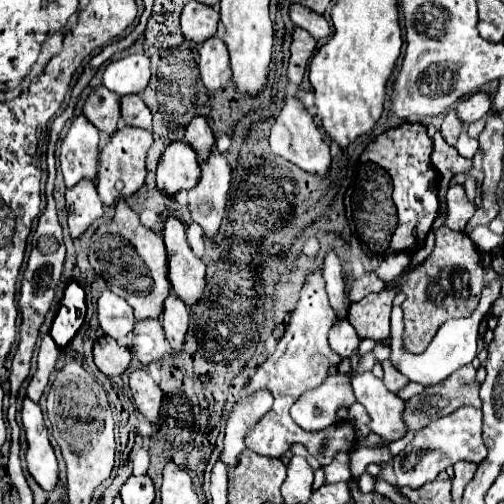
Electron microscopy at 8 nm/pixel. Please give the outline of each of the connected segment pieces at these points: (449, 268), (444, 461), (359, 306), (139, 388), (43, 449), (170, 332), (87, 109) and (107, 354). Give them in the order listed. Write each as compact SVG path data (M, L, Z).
M441 227L435 233L435 249L431 257L407 275L399 275L389 285L399 285L407 295L403 301L403 349L421 353L431 343L437 327L449 319L469 317L481 299L483 291L483 265L475 243L461 231Z
M459 407L451 415L437 419L437 425L427 425L427 427L415 431L413 441L393 461L397 485L409 487L409 489L419 489L425 483L435 481L435 477L441 471L445 471L447 467L453 467L457 461L481 463L487 457L487 447L481 437L481 423L483 423L481 409Z
M385 287L383 291L371 293L351 305L347 319L361 339L383 341L389 337L391 303L397 293L397 287Z
M137 369L131 373L129 377L129 387L133 393L133 401L137 405L137 409L151 421L157 423L159 419L159 409L161 409L161 401L163 401L163 393L161 389L155 385L155 381L149 377L149 373L145 369Z
M31 399L23 401L23 427L27 433L27 471L31 477L39 483L39 487L47 493L51 493L59 479L59 467L53 453L53 447L49 443L49 433L43 421L41 407L33 403Z
M169 295L165 301L165 311L161 317L161 325L165 329L167 341L175 353L183 349L185 343L185 333L189 327L189 309L181 305L181 301L175 295Z
M97 87L85 107L83 107L83 115L87 117L89 123L93 123L99 131L113 135L119 127L119 95L113 95L113 91L109 91L107 87Z
M107 335L95 341L93 355L95 355L95 365L99 367L99 371L103 371L109 377L121 375L123 371L131 367L131 351L127 347L121 347L115 339Z

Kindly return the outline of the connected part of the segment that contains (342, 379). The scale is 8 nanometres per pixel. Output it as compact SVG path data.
M373 351L365 353L359 361L359 365L351 371L351 373L335 373L335 375L329 375L329 379L325 379L325 383L313 391L307 391L301 399L297 399L297 403L291 407L291 417L297 425L301 425L303 429L307 431L319 431L319 429L325 429L325 425L333 425L337 421L337 411L339 409L349 409L357 399L353 395L353 387L351 387L351 379L359 373L365 373L365 371L371 371L373 365L377 363L377 357L373 355Z

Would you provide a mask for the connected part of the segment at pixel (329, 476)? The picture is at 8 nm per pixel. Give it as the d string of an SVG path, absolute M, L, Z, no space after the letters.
M339 453L335 461L329 467L323 467L325 471L325 483L337 483L337 481L349 481L351 471L349 471L349 455Z

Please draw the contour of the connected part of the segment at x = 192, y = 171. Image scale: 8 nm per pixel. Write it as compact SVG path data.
M175 141L171 143L165 153L159 159L159 167L157 167L157 189L167 195L173 197L179 191L189 191L199 183L199 161L197 161L197 153L181 143Z

